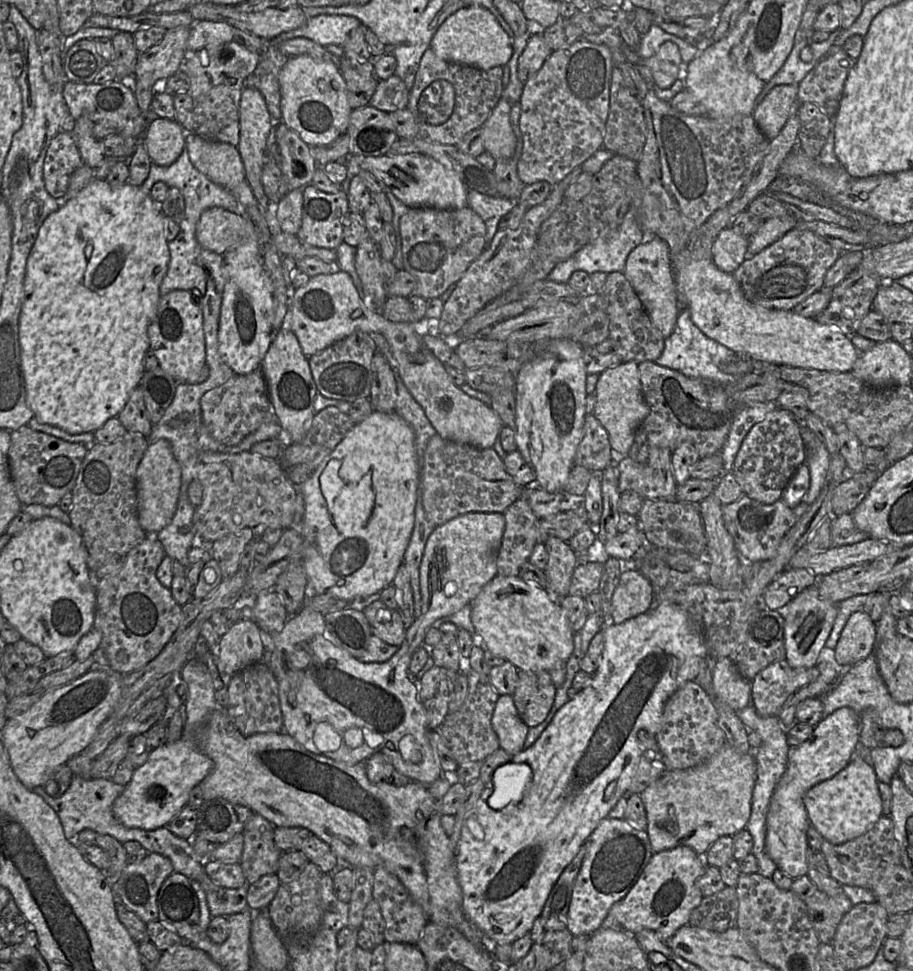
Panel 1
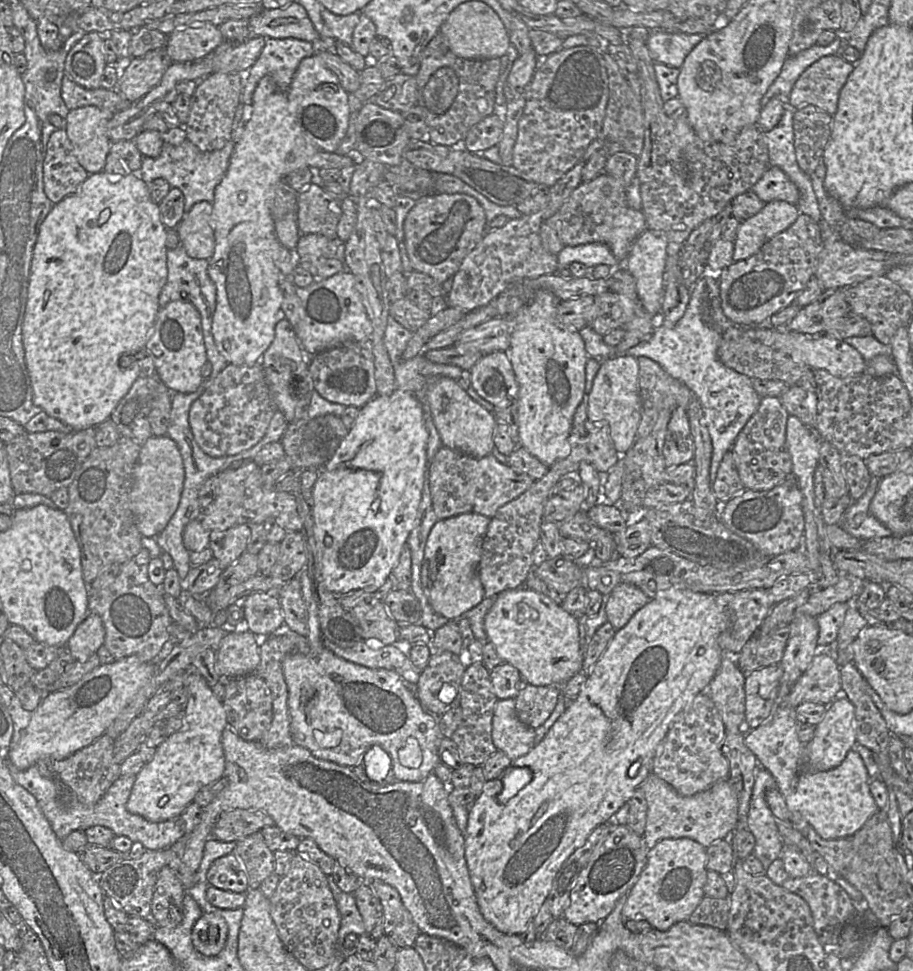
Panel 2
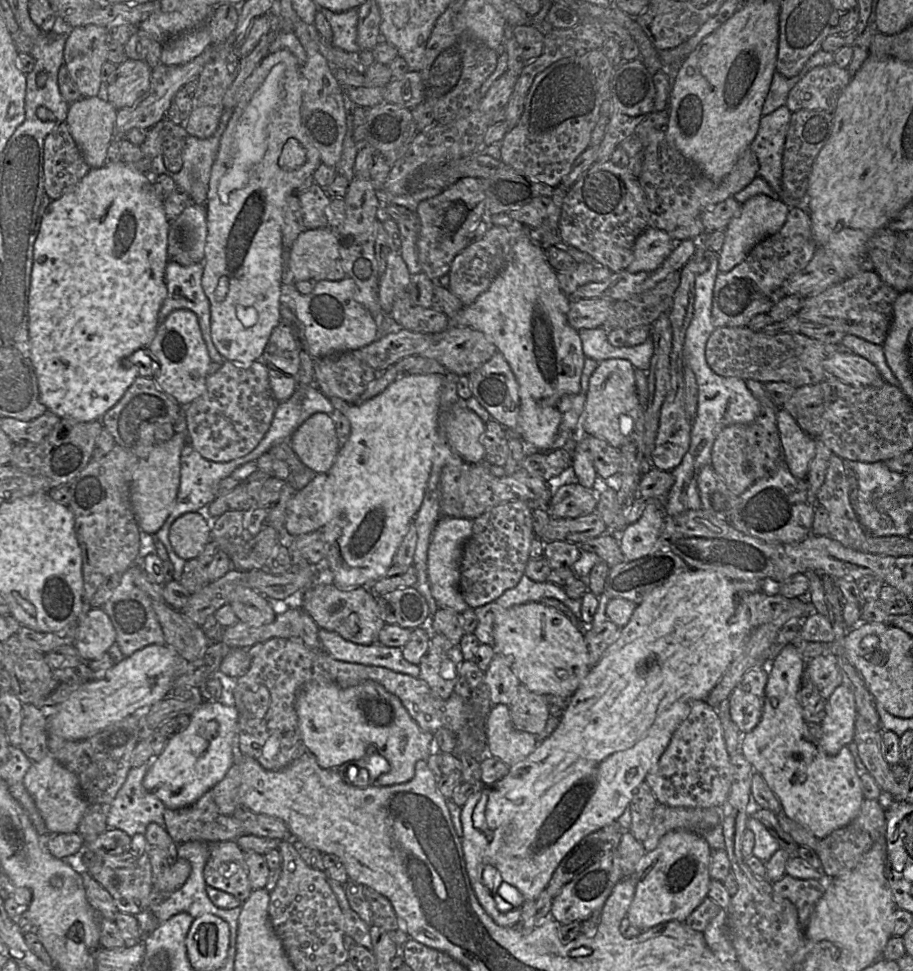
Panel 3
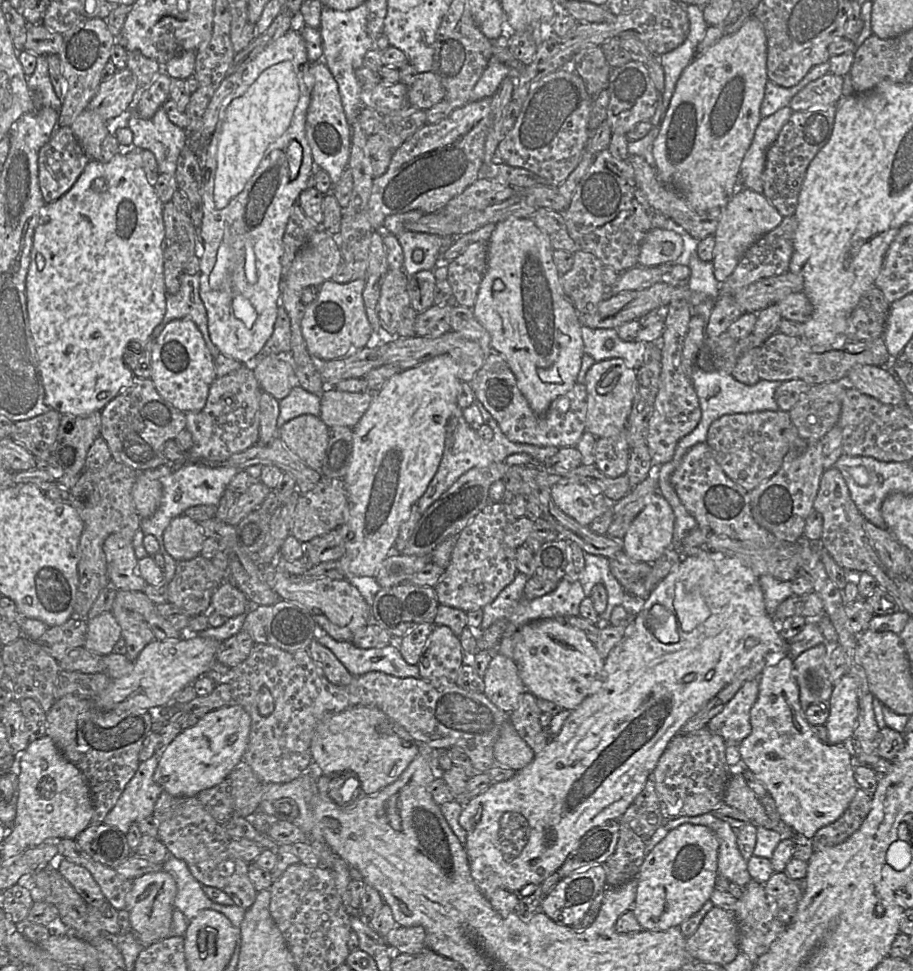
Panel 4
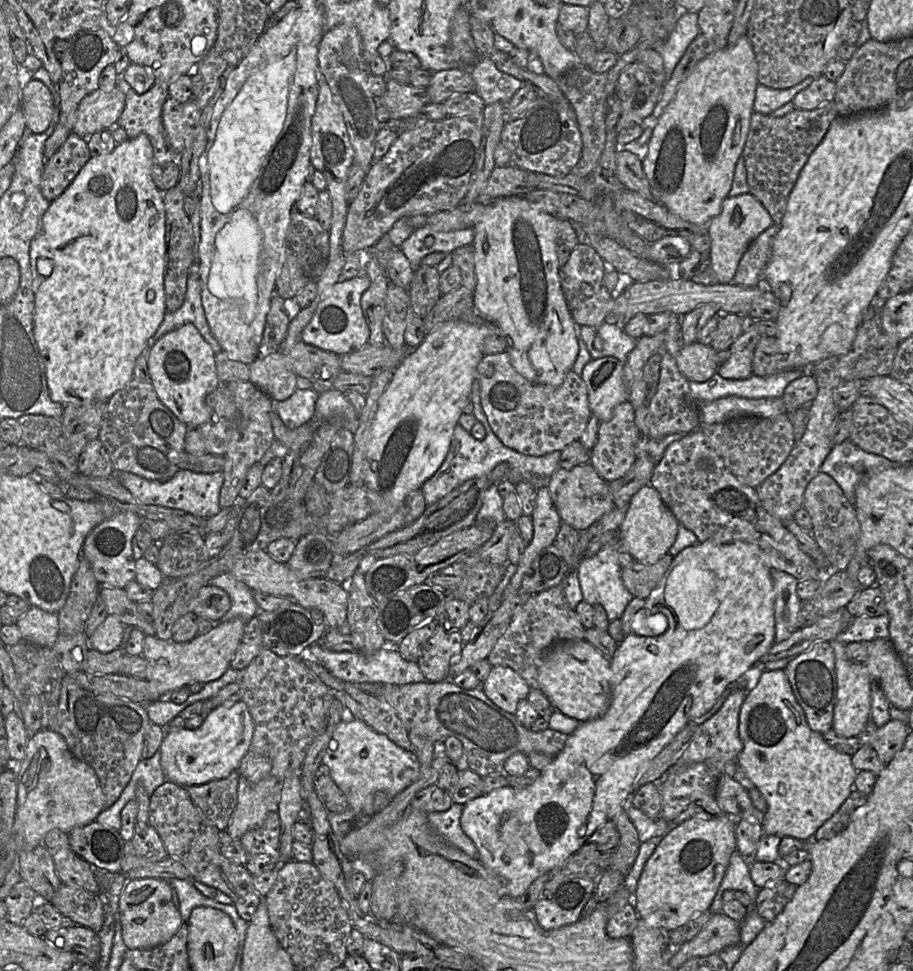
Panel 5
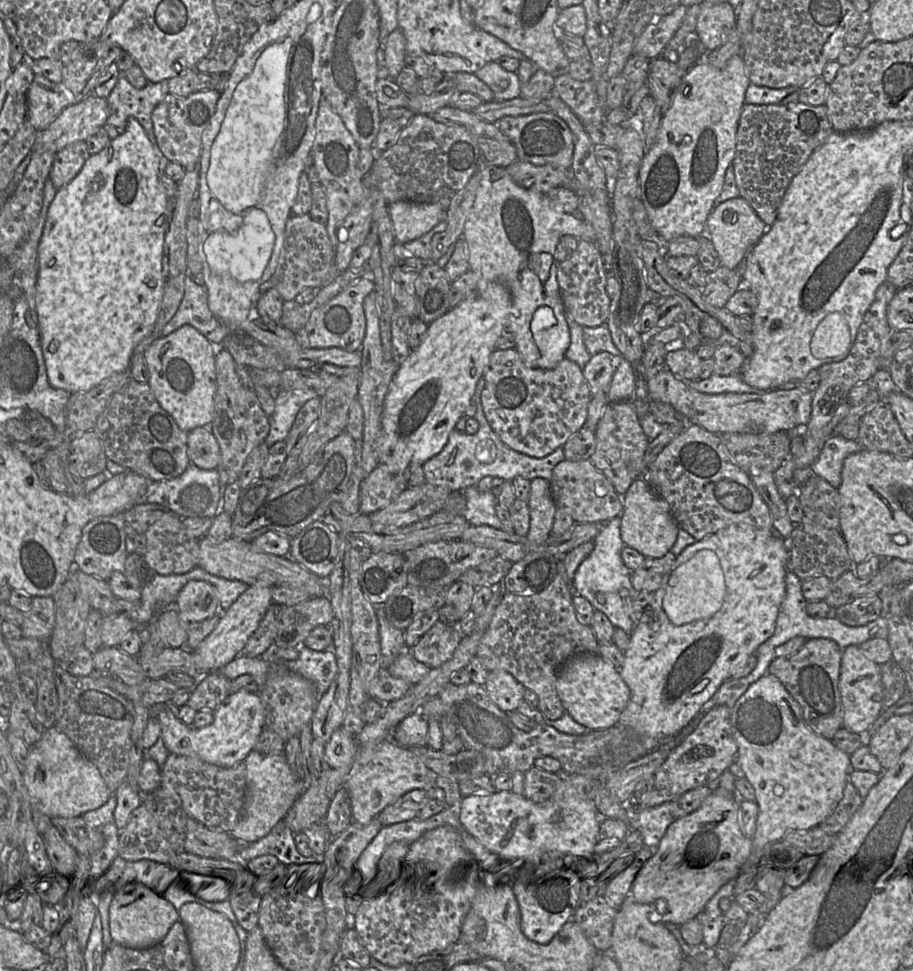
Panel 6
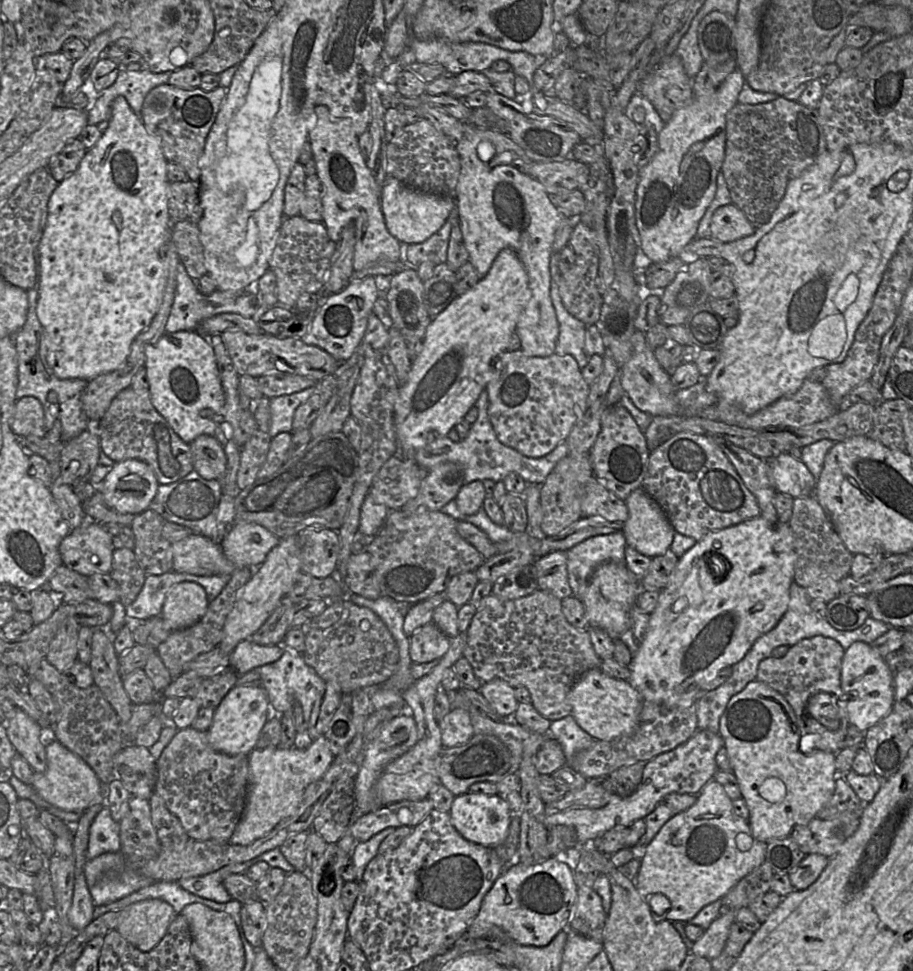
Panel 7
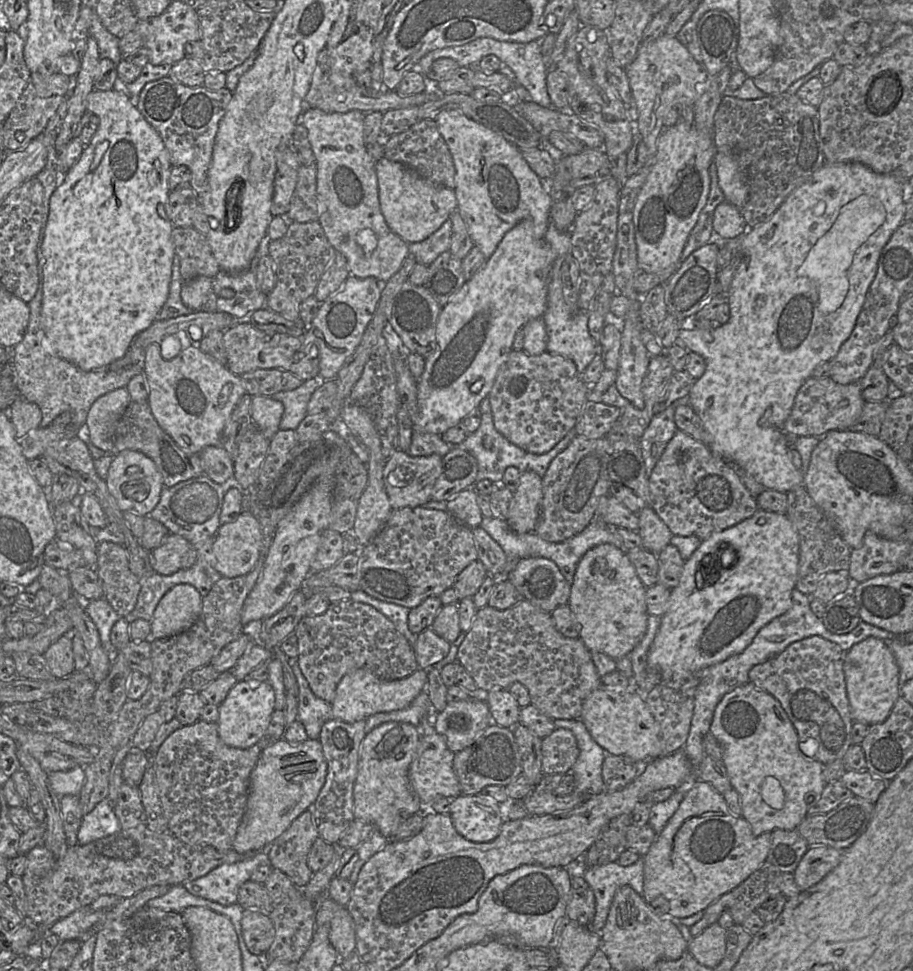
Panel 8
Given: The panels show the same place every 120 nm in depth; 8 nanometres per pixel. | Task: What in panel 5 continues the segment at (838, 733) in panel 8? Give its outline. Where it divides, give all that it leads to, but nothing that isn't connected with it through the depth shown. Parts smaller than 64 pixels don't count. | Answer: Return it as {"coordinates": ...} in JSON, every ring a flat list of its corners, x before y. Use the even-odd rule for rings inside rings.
{"coordinates":[[818,641,793,658,784,668,797,702,802,707,809,727,820,734,832,729,837,699,834,650,827,641]]}

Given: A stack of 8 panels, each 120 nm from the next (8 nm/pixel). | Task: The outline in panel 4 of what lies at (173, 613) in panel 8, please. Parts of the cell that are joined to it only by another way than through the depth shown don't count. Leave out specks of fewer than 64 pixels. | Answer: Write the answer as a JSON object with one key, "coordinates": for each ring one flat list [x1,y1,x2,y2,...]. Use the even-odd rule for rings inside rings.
{"coordinates":[[225,581,213,593,210,611,230,619,248,611,250,601,232,581]]}

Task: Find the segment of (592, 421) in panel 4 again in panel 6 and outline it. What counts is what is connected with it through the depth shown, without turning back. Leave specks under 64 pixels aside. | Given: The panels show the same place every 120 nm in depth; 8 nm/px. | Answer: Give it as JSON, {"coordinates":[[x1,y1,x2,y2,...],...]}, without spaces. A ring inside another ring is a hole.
{"coordinates":[[600,352,590,358,583,369,592,396,607,393,616,369,616,359,608,352]]}

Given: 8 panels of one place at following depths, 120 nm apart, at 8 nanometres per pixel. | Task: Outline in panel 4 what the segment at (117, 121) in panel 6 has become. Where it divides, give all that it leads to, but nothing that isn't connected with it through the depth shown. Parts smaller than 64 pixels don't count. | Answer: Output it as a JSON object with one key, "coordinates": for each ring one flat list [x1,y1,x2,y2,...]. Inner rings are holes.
{"coordinates":[[163,106,151,119,141,118,133,109,127,127,133,133,133,145,154,154,160,174,175,176,179,155,187,146,188,133,169,120]]}

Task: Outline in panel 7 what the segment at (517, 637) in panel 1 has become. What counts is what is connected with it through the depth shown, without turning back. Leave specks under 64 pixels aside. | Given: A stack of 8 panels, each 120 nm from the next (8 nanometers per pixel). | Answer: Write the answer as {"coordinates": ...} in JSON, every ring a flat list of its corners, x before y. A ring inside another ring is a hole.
{"coordinates":[[594,668,574,683,568,701,571,715,585,732,595,740,611,741,631,735,637,729,644,700,627,680,609,677,600,668]]}

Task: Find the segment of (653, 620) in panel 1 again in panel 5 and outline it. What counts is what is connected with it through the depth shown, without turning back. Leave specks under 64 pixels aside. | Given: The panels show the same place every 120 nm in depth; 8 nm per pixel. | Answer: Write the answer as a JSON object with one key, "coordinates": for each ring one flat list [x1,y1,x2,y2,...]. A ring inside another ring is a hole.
{"coordinates":[[705,541,684,548,674,556,673,562,664,576,649,594,651,595,651,604,657,605,659,611,666,616,668,628,664,633,653,636,638,635,632,630,618,644,615,654,610,659,611,702,607,711,598,718,580,722,576,730,568,735,563,750,553,758,548,766,540,771,539,777,530,786,521,789,511,786,501,787,490,793,482,794,464,805,460,818,461,828,477,847,478,860,483,866,507,880,505,886,506,895,515,899,520,898,536,878,543,874,551,874,555,869,563,865,569,857,582,847,597,828,612,820,621,809,625,809,633,795,633,783,638,773,641,774,641,768,648,765,689,721,708,713,725,689,747,674,768,653,775,644,775,591,770,569,763,560,763,555,759,549,744,541,726,544,715,544]]}

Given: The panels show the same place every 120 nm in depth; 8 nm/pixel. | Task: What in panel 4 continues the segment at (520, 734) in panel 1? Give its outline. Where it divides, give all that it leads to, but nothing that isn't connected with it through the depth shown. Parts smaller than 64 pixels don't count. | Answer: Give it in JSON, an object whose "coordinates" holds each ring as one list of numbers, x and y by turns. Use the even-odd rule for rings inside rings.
{"coordinates":[[507,721,502,726,494,745,496,763,516,772,531,763,535,755,534,751,520,737,511,721]]}

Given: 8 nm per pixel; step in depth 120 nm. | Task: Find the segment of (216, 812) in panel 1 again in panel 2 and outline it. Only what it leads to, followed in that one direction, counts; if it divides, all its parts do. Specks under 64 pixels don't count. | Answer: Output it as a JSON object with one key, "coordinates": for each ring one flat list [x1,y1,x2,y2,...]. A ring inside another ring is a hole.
{"coordinates":[[235,809,220,814,210,838,237,842,272,825,275,825,272,817,262,810]]}

